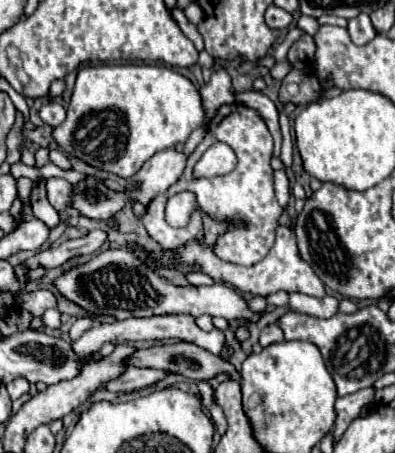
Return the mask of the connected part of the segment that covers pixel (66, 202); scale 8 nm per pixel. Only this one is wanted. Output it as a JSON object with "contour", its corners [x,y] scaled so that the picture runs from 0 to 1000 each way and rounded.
{"contour":[[[152,391],[116,395],[116,435],[122,435],[127,453],[147,470],[157,470],[182,448],[182,408],[167,395],[152,395]]]}

